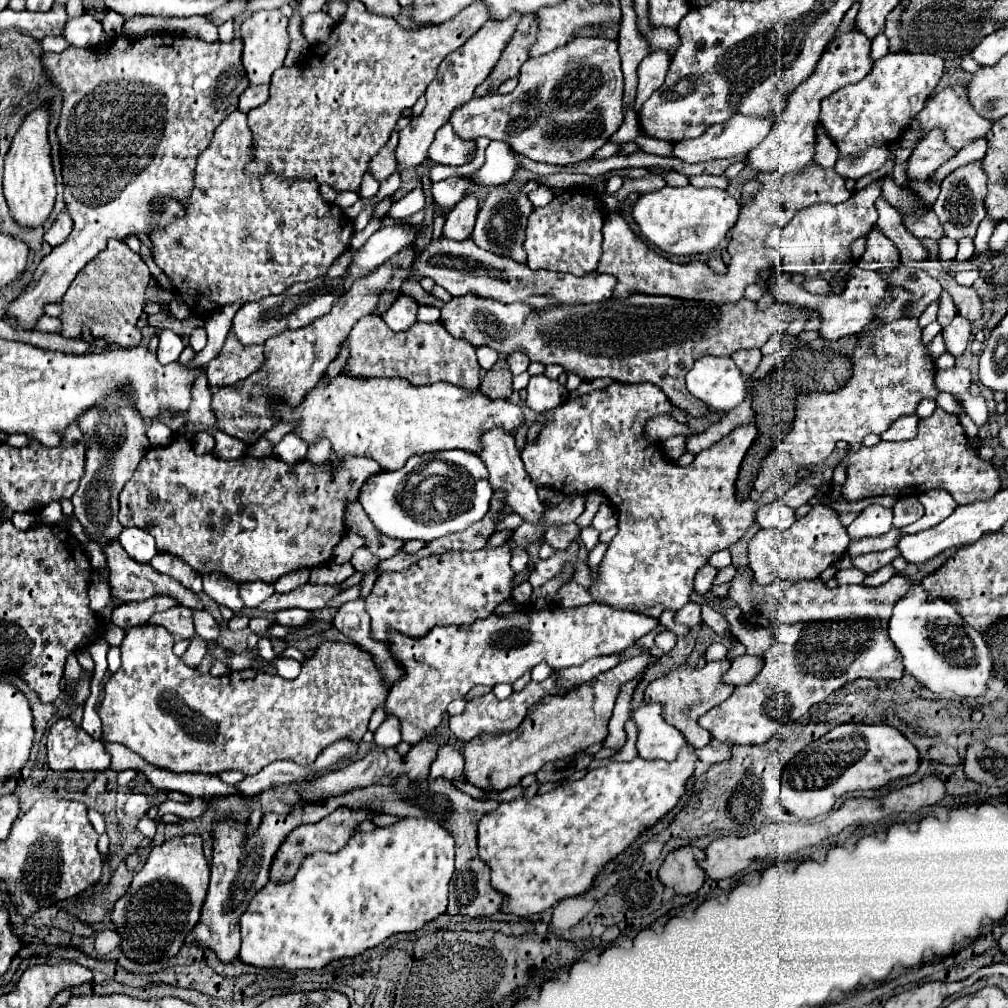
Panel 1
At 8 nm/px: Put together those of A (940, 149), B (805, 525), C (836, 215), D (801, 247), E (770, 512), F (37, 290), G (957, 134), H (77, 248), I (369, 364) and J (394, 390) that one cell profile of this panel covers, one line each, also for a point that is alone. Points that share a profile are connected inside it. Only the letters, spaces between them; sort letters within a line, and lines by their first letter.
A
B
C D
E
F H
G
I
J

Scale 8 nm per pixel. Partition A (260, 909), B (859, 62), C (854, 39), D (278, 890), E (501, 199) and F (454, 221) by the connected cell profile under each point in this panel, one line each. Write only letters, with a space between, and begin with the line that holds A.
A D
B C
E
F

